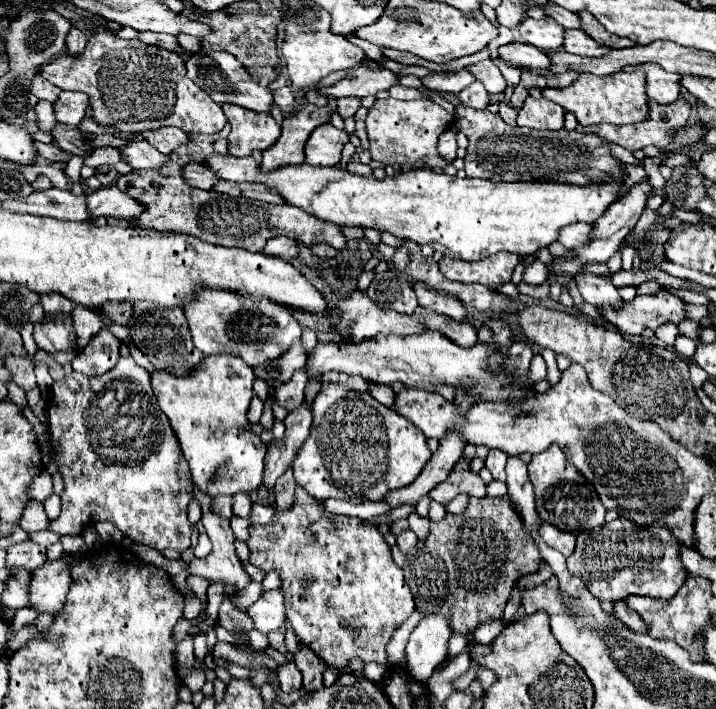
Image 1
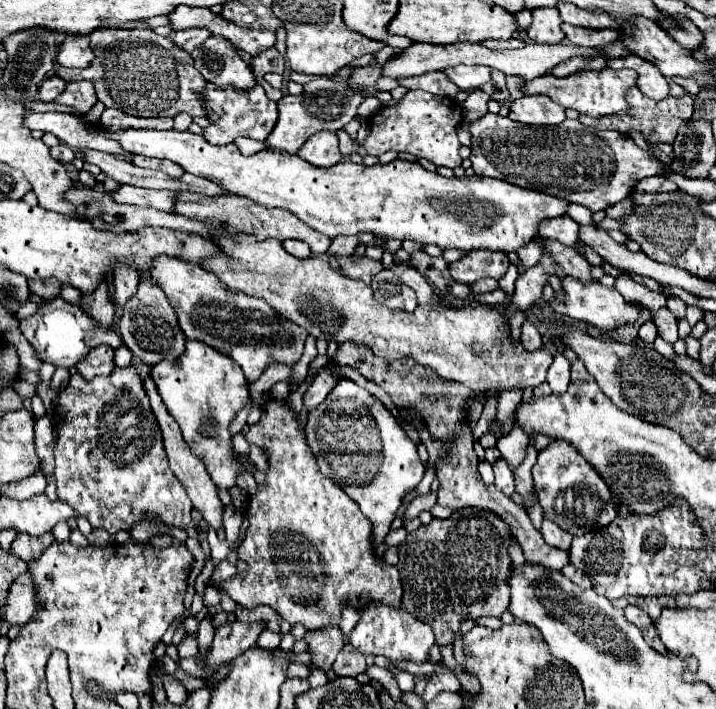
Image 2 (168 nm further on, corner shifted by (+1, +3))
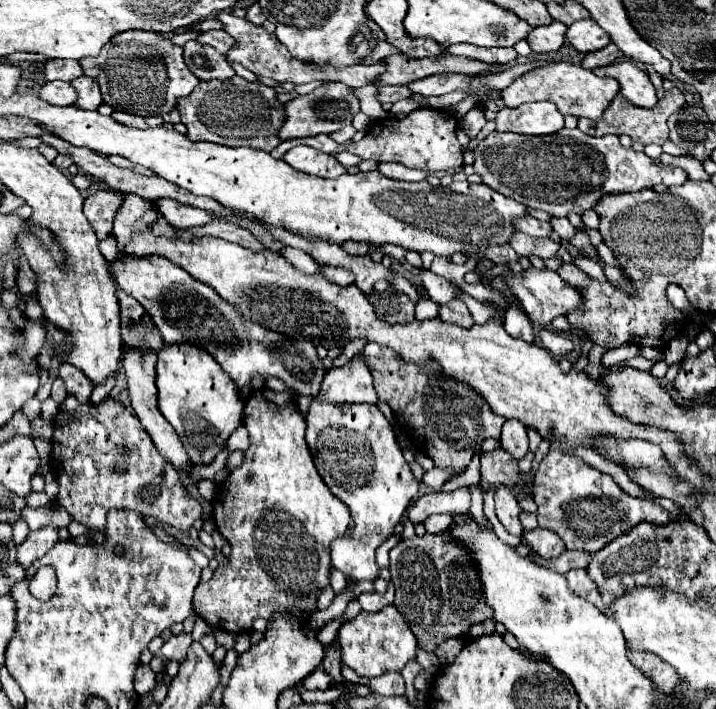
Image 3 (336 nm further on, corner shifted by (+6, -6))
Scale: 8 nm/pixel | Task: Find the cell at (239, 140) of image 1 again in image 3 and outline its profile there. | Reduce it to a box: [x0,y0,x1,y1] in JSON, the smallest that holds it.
[178,76,284,152]

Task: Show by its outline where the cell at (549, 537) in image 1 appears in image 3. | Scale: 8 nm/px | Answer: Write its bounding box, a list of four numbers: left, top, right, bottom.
[524,528,566,558]

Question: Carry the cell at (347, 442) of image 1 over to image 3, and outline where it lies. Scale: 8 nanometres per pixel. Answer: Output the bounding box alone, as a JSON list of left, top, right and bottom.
[306,400,420,580]

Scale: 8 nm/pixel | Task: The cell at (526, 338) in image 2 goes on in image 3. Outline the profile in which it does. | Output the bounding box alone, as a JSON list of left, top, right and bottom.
[504,306,534,344]

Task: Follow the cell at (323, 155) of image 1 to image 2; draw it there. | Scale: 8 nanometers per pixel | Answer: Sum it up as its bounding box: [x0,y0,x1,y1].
[297,131,343,167]

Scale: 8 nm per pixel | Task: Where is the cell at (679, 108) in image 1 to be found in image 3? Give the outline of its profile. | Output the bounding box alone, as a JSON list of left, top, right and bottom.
[578,88,684,144]

